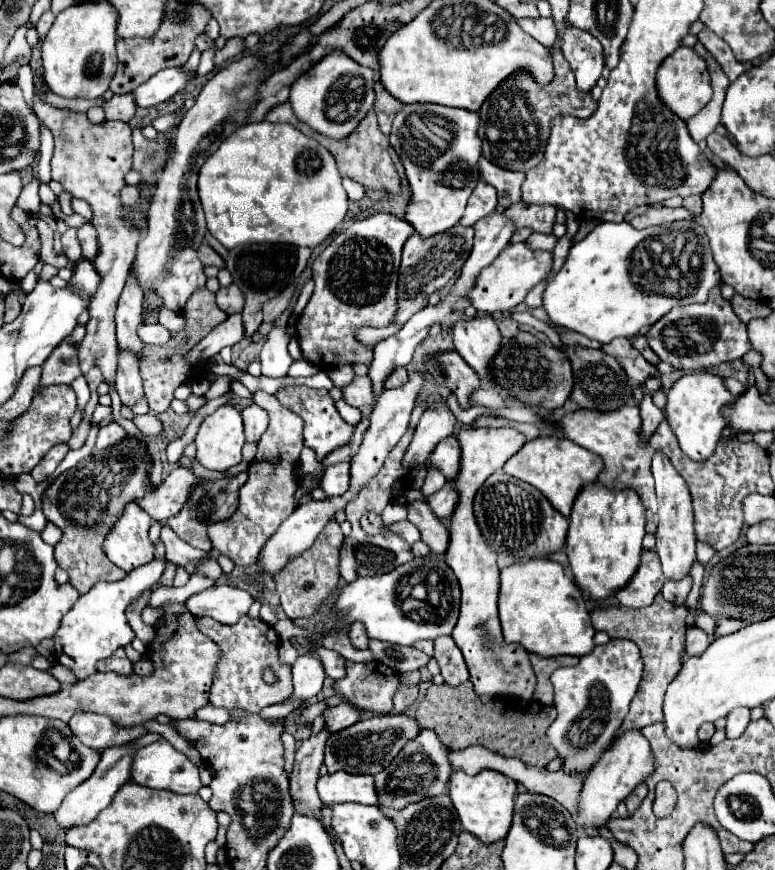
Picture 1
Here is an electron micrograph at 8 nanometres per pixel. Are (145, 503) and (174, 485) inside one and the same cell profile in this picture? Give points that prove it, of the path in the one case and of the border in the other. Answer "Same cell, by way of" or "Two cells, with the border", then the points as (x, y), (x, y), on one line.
Same cell, by way of (161, 495)

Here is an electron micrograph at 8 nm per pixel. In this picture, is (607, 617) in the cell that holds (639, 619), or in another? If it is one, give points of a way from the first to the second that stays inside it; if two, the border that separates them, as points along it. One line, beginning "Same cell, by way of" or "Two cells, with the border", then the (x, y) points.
Same cell, by way of (624, 618)

